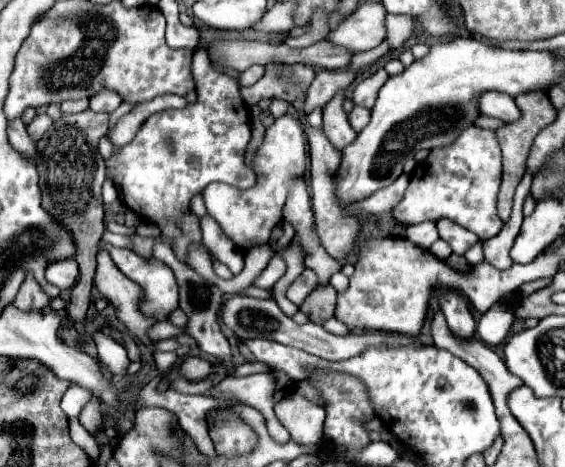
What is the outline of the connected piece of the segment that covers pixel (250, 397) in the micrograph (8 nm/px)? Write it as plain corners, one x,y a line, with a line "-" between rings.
282,372
254,374
246,378
224,378
216,384
216,390
230,392
238,402
260,410
266,416
266,426
276,442
288,442
288,430
278,422
274,414
274,404
294,392
294,380

